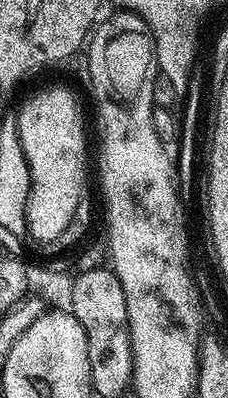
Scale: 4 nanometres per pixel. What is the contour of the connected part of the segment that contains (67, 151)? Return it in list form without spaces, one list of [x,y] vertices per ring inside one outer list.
[[[53,86],[50,90],[31,95],[21,110],[16,111],[16,117],[18,138],[30,170],[30,194],[25,212],[27,234],[37,244],[55,241],[71,224],[75,210],[79,208],[79,200],[87,195],[85,181],[89,174],[85,171],[85,122],[81,119],[81,106],[67,87]]]

